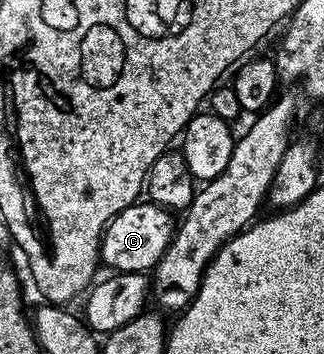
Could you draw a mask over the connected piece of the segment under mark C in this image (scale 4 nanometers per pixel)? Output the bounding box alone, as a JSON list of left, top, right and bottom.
[100,203,176,273]

